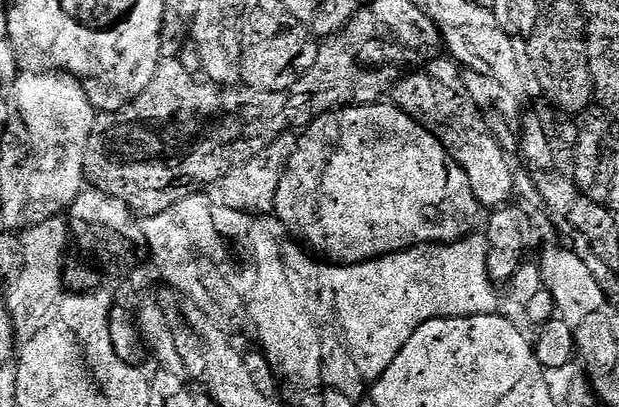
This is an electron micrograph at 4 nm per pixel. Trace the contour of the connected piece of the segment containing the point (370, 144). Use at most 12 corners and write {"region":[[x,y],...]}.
{"region":[[419,125],[312,135],[275,214],[336,265],[467,240],[482,208]]}

